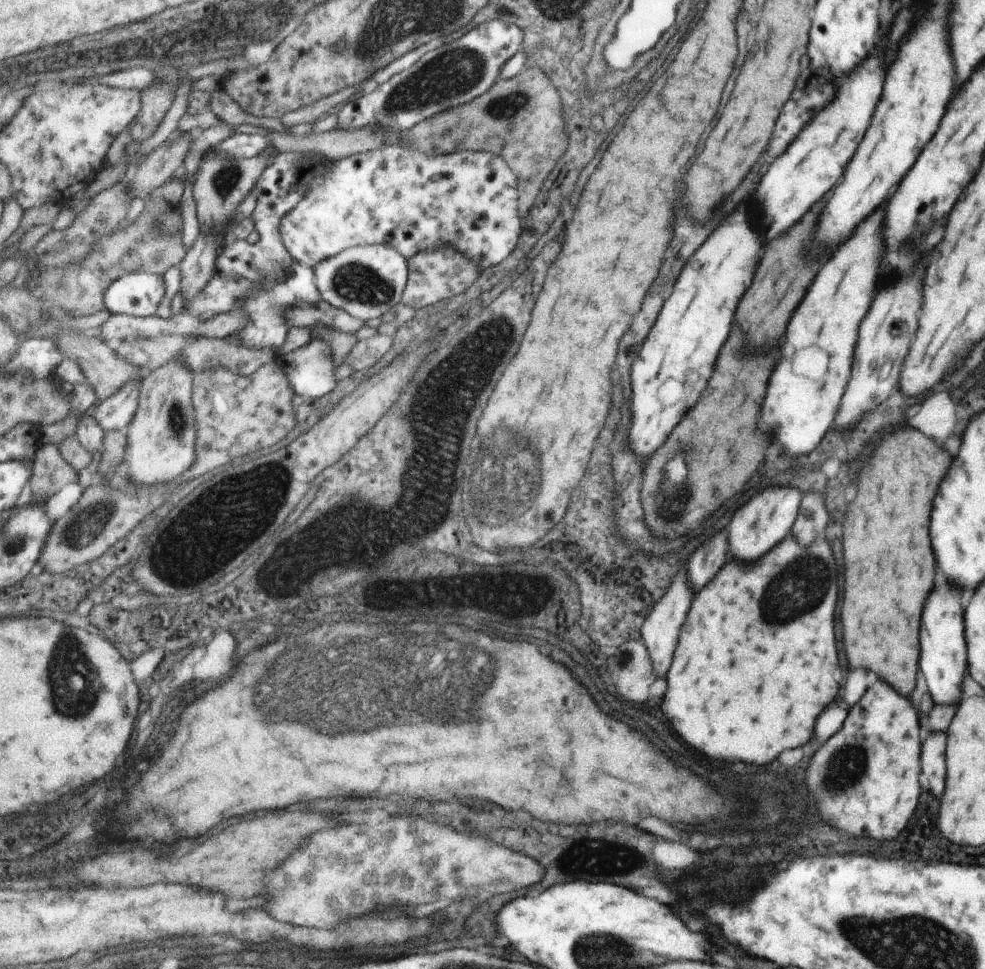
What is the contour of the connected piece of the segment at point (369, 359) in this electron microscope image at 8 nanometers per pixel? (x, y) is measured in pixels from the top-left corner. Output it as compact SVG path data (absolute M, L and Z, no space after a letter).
M386 335L362 339L353 346L345 363L356 369L368 368L378 362L393 343L394 338Z

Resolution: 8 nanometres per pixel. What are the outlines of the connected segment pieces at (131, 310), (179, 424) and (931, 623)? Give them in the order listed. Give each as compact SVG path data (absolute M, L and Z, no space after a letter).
M136 271L116 279L107 290L105 303L111 314L126 313L127 315L138 315L139 317L151 317L158 314L160 304L166 298L166 280L163 276L152 272Z
M172 359L164 367L149 372L141 394L141 405L134 422L126 430L128 436L125 462L121 465L122 481L125 477L143 485L156 483L167 483L182 476L190 467L195 465L197 458L198 424L197 411L193 403L193 392L195 383L195 372L184 360Z
M938 586L926 598L926 614L922 614L922 674L934 702L958 702L962 696L962 680L968 668L964 640L964 608L960 588Z

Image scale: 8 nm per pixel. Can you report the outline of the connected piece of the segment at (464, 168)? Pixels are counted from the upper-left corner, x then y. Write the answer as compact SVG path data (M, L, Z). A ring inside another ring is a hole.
M408 144L384 145L379 149L372 149L362 154L353 154L345 159L332 162L332 164L326 163L325 170L320 173L314 172L314 176L311 192L292 213L286 216L281 228L286 246L294 258L313 268L329 258L338 256L346 248L356 248L356 246L366 244L390 246L390 248L397 250L407 262L419 253L452 247L460 254L466 255L470 260L473 260L482 269L482 272L492 268L492 266L496 266L504 258L508 258L513 250L517 248L517 245L520 244L518 238L520 238L522 224L520 224L520 216L518 216L519 202L518 190L516 190L516 176L514 176L514 172L508 168L508 164L502 160L500 155L495 155L490 151L458 151L458 154L440 154L435 156L433 154L428 155L420 148L413 148L408 146Z

